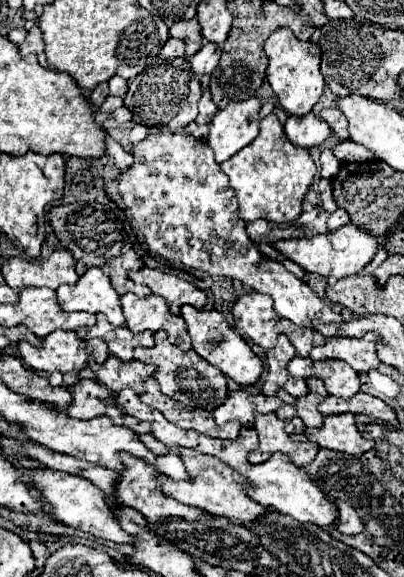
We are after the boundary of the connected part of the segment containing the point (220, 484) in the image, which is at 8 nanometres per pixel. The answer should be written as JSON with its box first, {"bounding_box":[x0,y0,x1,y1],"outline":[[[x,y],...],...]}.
{"bounding_box":[138,434,266,522],"outline":[[[140,434],[138,438],[142,438],[146,448],[150,448],[152,452],[158,452],[158,454],[162,454],[162,452],[180,452],[182,462],[186,464],[186,470],[190,472],[190,480],[170,480],[168,476],[158,474],[156,484],[158,484],[158,488],[162,488],[162,492],[166,496],[170,496],[170,498],[174,498],[174,500],[178,500],[182,504],[202,508],[204,512],[210,512],[210,514],[216,514],[216,516],[226,516],[226,518],[238,520],[238,522],[254,522],[256,516],[262,516],[266,512],[264,506],[250,500],[248,494],[244,492],[244,488],[242,488],[244,478],[238,472],[234,472],[232,468],[228,468],[224,462],[220,462],[218,458],[198,454],[198,452],[194,452],[190,448],[162,446],[152,434]]]}

